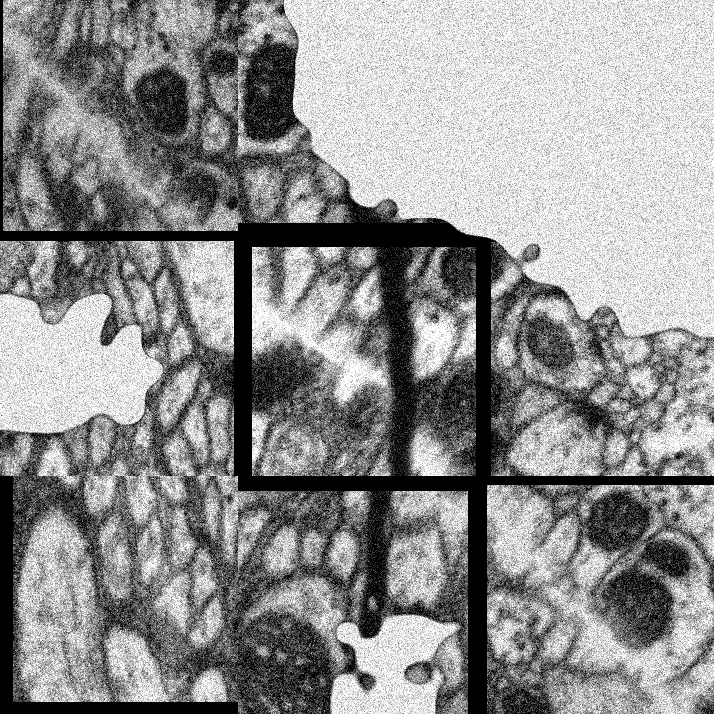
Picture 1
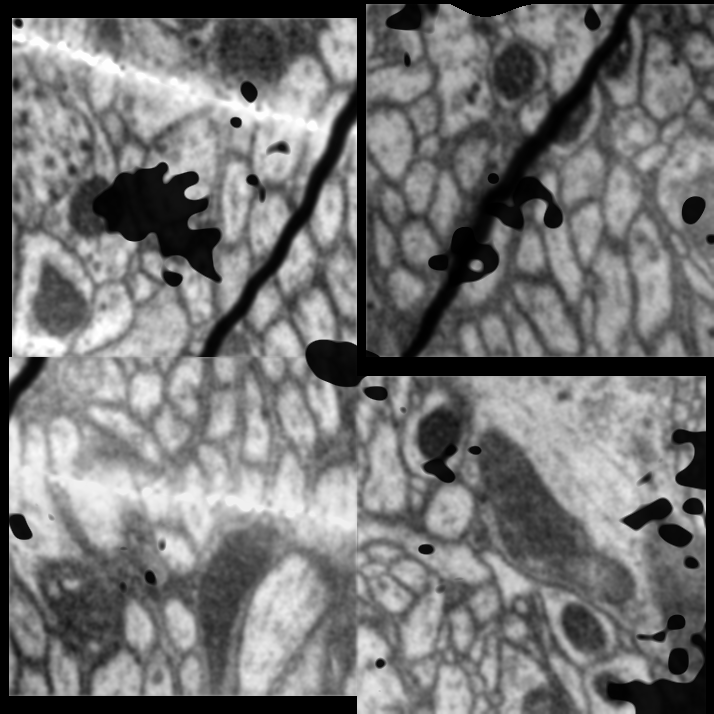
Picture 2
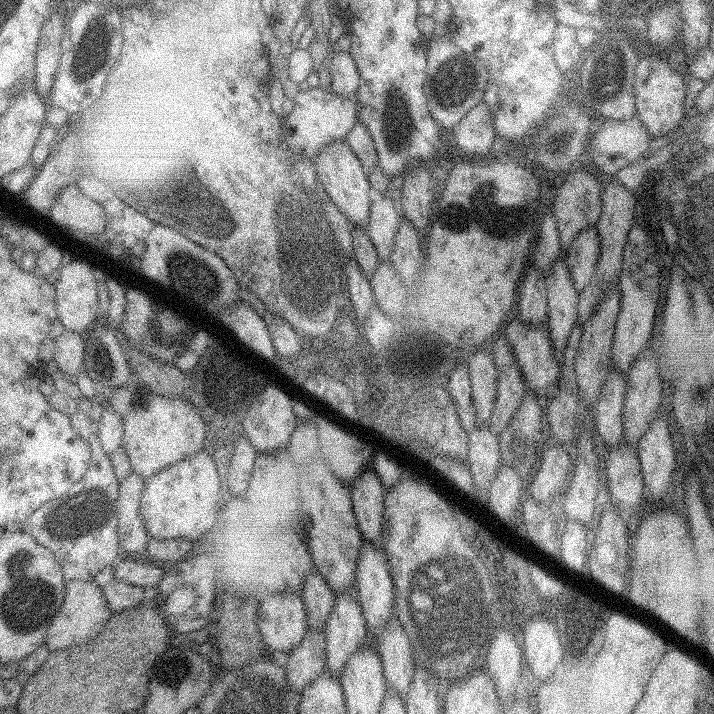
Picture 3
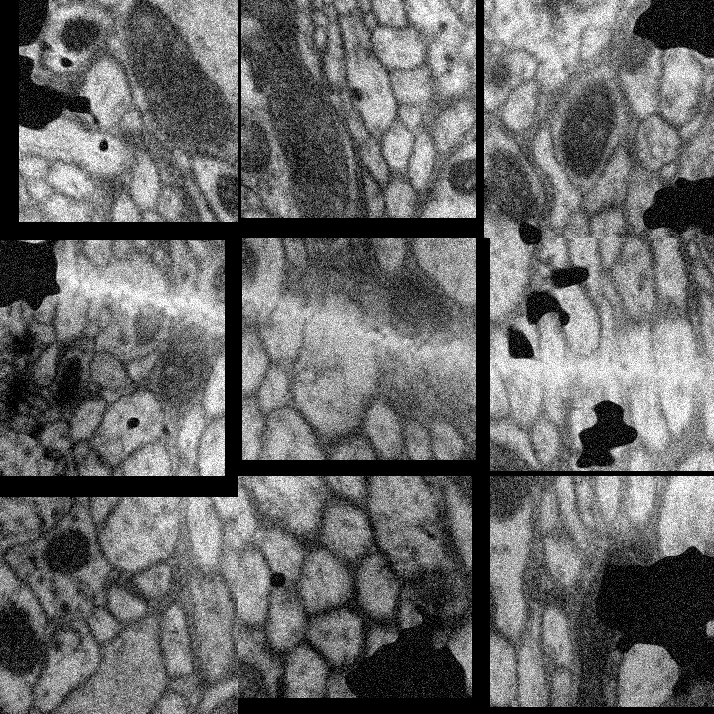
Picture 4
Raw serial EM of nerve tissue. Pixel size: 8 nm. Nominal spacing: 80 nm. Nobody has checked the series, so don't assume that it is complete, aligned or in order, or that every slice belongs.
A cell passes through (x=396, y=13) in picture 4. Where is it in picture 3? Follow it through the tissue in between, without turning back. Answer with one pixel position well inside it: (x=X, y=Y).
(x=338, y=75)

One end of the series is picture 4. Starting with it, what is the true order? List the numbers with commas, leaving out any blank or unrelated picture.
4, 2, 3, 1

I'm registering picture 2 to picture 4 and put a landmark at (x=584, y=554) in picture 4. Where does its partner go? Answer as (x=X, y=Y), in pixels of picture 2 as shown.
(x=206, y=521)

